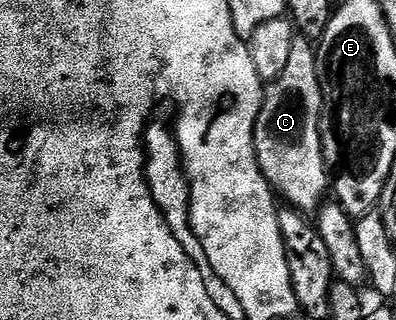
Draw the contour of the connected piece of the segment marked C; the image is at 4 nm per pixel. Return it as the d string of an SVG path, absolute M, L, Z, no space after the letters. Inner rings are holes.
M304 38L294 39L283 72L264 87L253 141L257 161L270 188L282 201L285 199L288 207L306 214L316 213L326 203L325 195L331 192L331 173L324 162L322 142L325 102L327 96L314 45Z

